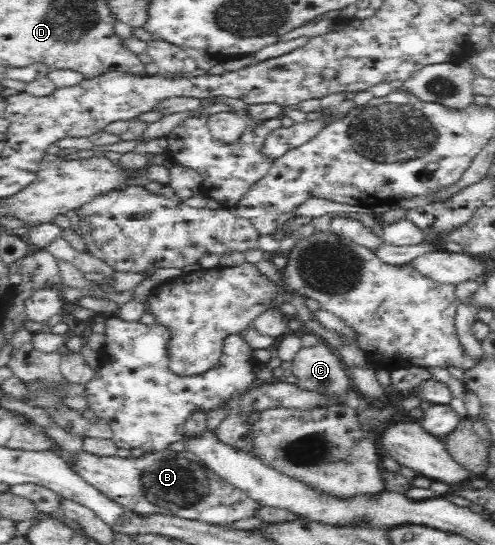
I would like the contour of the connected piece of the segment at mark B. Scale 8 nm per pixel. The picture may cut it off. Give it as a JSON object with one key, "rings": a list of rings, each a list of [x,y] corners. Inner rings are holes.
{"rings":[[[168,448],[136,458],[114,455],[102,457],[81,450],[68,463],[68,467],[110,501],[142,518],[160,514],[203,521],[210,525],[230,525],[238,519],[252,517],[254,509],[261,506],[242,490],[218,477],[188,450],[174,452]]]}

